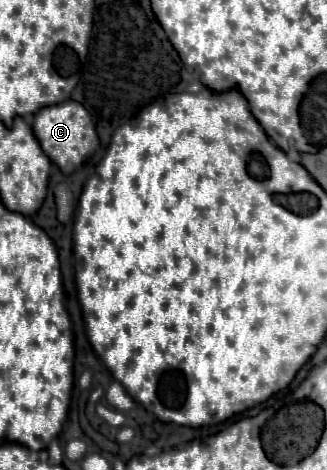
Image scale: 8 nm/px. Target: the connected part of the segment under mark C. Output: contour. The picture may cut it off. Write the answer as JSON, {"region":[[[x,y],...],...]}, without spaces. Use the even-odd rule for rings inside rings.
{"region":[[[64,101],[64,103],[58,103],[58,105],[42,107],[34,115],[32,129],[34,129],[34,135],[38,137],[44,153],[64,173],[72,173],[100,145],[98,133],[96,133],[96,125],[92,121],[92,115],[76,101]]]}

